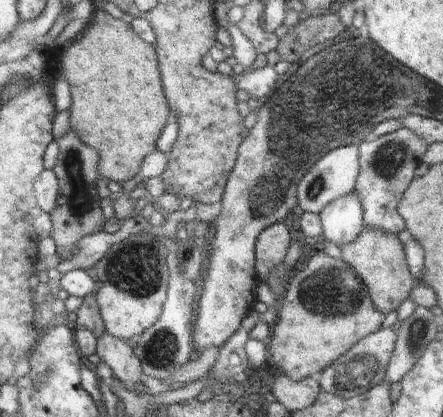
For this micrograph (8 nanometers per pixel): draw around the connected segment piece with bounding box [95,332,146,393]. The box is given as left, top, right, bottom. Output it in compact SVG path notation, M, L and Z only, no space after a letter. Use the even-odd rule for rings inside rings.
M105 332L97 338L95 353L101 361L110 366L113 376L120 380L126 389L146 393L142 384L142 362L125 340Z

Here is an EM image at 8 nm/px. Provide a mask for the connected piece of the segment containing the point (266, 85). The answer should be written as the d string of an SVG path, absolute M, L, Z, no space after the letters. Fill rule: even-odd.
M264 66L248 72L236 73L233 80L246 98L265 99L273 90L278 78L275 67Z

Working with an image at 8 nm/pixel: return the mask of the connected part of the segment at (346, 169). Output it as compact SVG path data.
M356 145L338 147L323 159L320 159L313 167L308 170L307 175L300 180L298 187L299 206L298 211L314 212L320 214L332 200L338 200L342 196L352 194L358 185L359 177L359 154Z

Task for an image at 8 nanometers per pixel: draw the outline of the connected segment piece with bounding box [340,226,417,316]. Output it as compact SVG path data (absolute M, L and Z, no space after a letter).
M364 226L358 238L350 244L340 246L342 260L347 261L367 284L373 304L385 316L392 310L398 310L402 304L408 303L409 294L416 285L411 275L410 265L407 263L406 250L399 236L386 233L384 230L374 230Z

